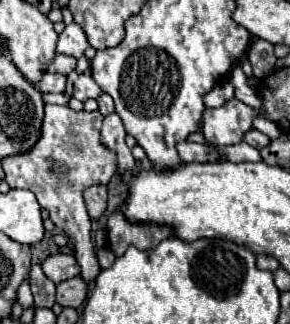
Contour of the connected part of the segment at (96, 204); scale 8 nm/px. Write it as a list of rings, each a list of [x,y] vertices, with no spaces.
[[[91,186],[85,190],[85,204],[91,220],[97,220],[103,216],[107,208],[107,188],[105,186]]]

